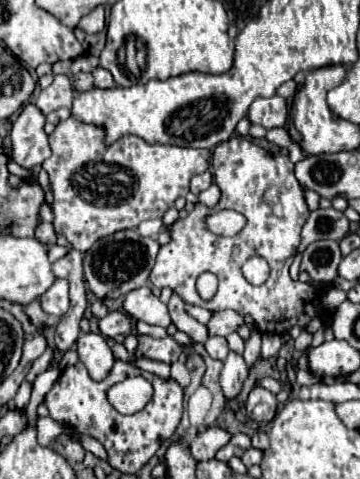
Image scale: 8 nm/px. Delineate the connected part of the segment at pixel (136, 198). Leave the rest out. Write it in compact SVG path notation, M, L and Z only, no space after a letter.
M73 116L55 126L49 136L49 146L53 154L41 166L49 174L53 190L53 228L79 252L87 252L101 236L109 236L125 228L137 228L147 218L161 218L169 208L173 208L179 196L189 192L189 180L195 174L205 172L211 160L209 150L177 148L173 144L147 144L139 136L123 136L115 144L107 144L103 126L85 124Z

